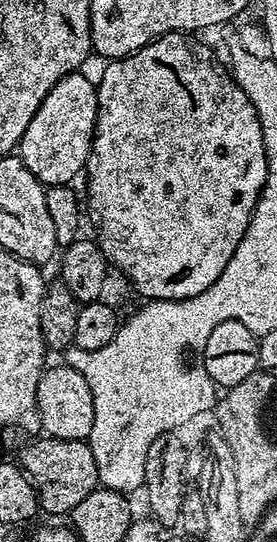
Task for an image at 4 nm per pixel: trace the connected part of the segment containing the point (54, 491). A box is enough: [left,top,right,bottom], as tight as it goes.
[17,436,100,515]

